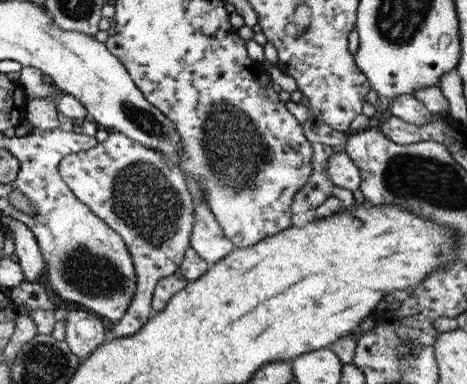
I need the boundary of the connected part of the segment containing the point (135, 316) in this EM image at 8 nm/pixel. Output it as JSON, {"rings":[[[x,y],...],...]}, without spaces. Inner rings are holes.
{"rings":[[[108,131],[107,135],[104,141],[97,142],[88,150],[64,156],[57,165],[57,172],[72,195],[122,238],[132,260],[136,281],[135,294],[113,329],[105,331],[105,338],[112,339],[134,334],[152,315],[151,295],[156,281],[175,274],[189,246],[194,225],[194,215],[192,215],[194,198],[186,177],[174,160],[156,149],[150,149],[133,141],[122,133]]]}

